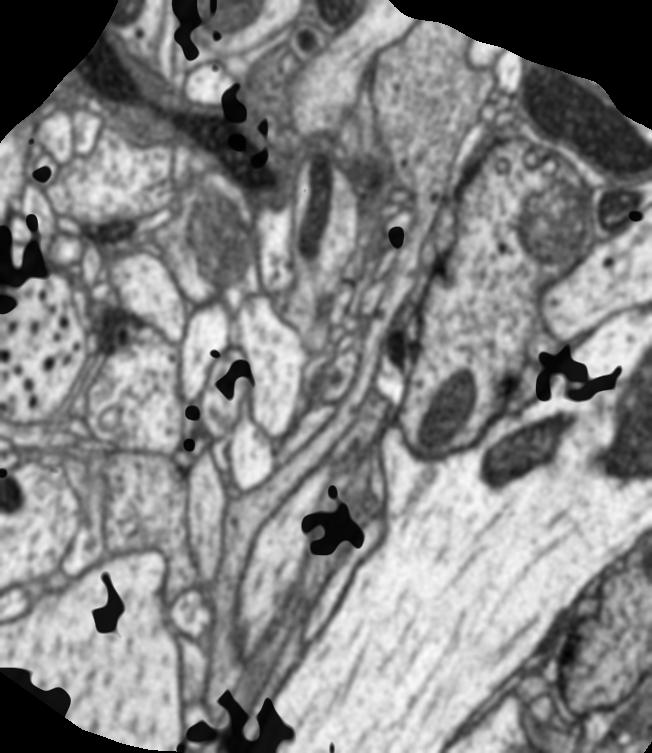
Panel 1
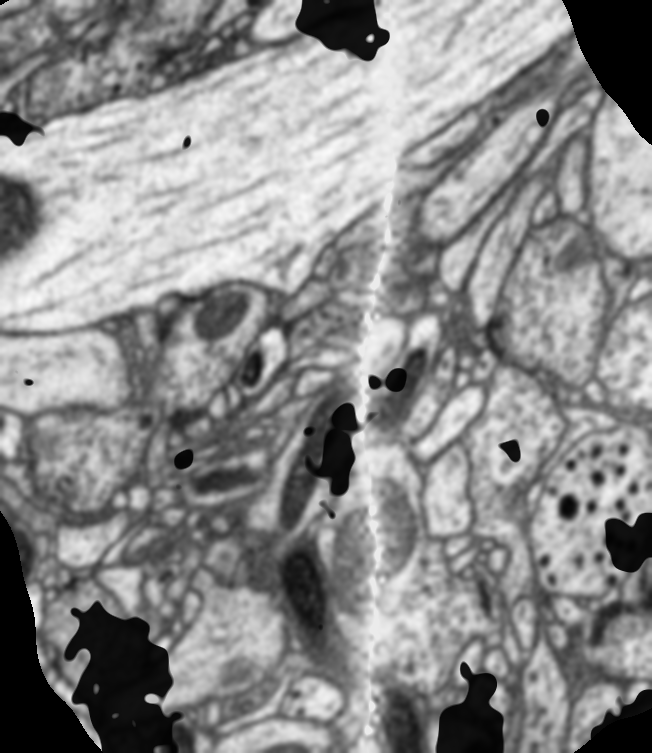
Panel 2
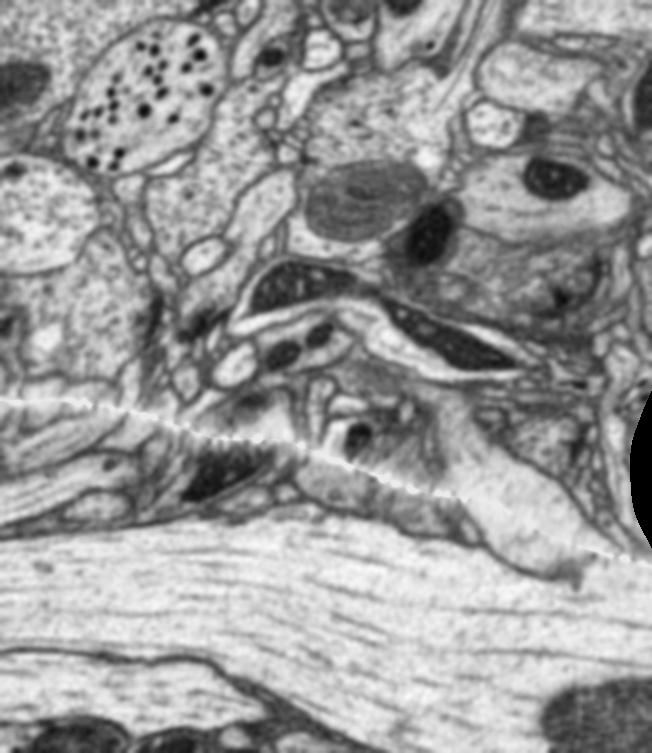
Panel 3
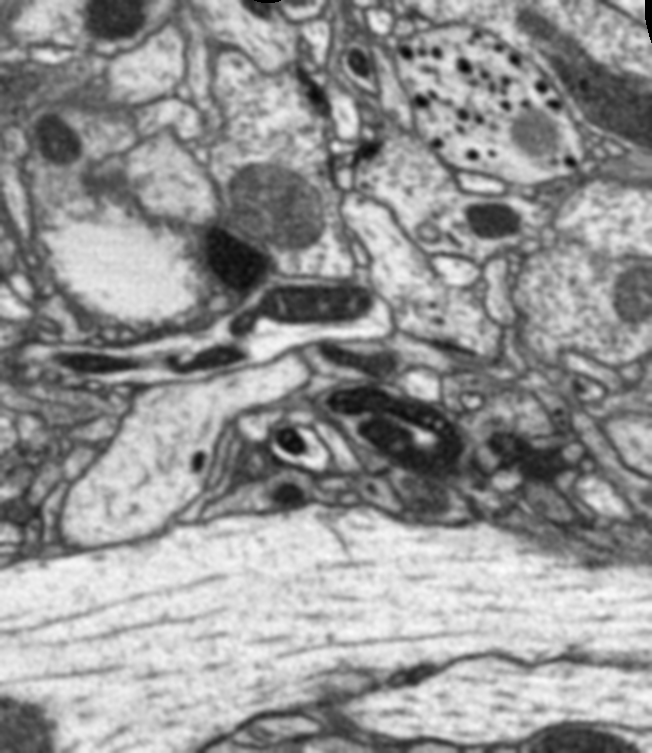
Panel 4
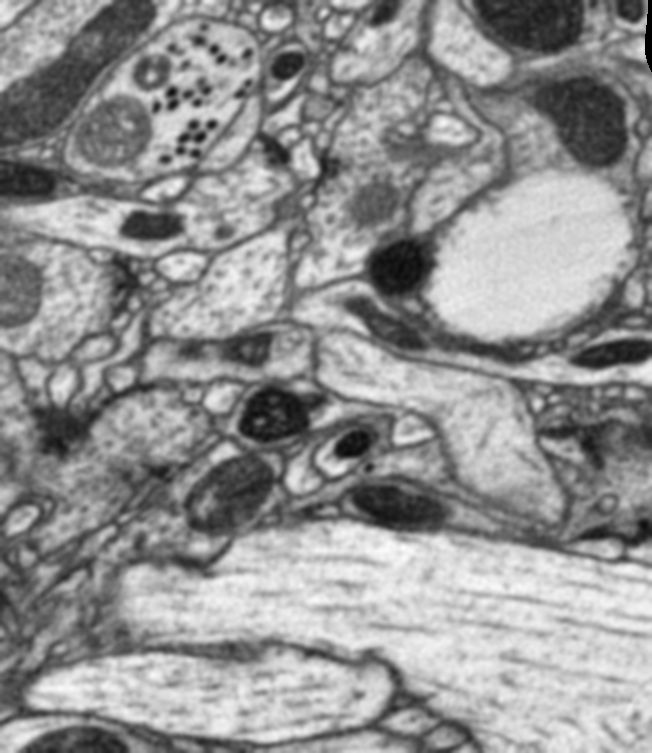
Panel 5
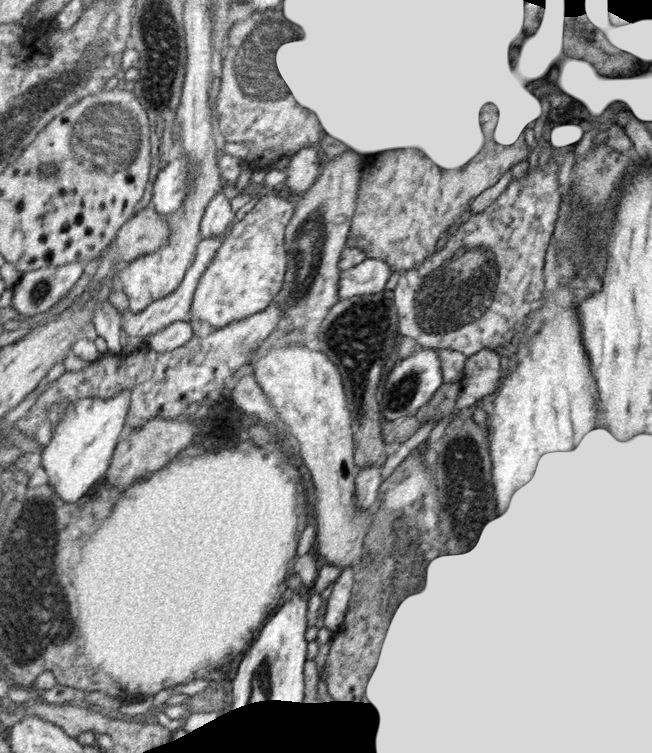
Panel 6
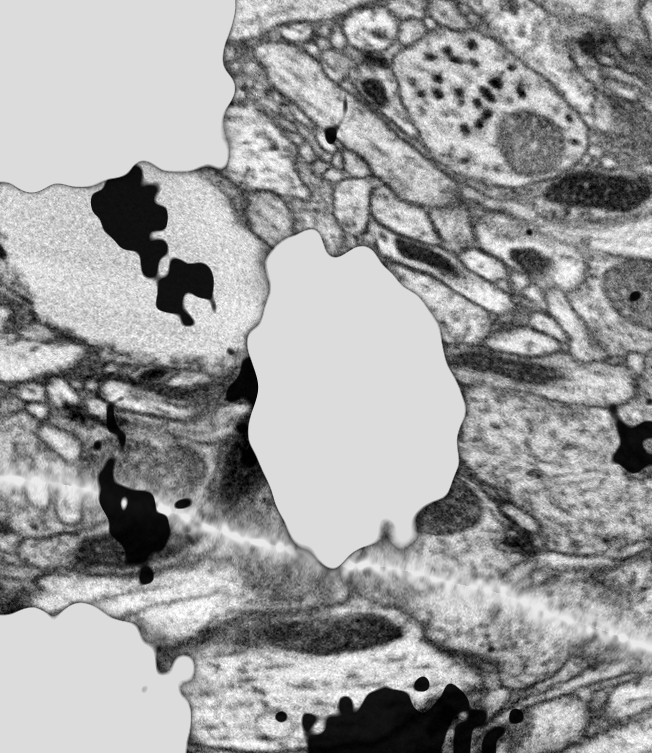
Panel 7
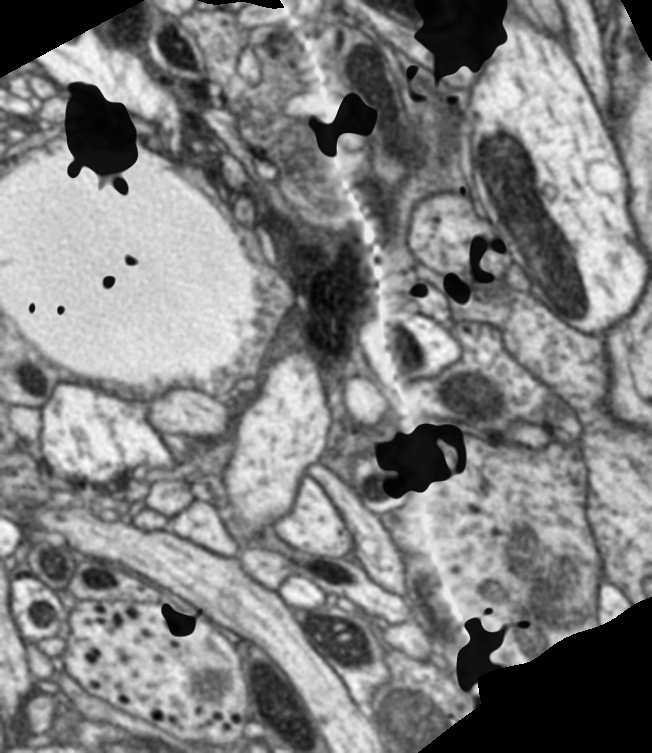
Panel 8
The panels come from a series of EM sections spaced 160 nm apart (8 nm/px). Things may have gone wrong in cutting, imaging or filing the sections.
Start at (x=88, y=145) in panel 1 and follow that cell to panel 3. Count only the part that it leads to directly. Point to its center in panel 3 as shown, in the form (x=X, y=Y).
(x=303, y=86)

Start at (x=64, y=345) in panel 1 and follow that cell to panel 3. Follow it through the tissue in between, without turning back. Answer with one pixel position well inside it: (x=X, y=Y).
(x=157, y=93)

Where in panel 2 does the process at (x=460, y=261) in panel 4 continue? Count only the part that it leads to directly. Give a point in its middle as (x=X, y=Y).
(x=461, y=407)

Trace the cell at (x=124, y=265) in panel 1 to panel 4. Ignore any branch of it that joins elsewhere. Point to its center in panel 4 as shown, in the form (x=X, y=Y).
(x=452, y=318)

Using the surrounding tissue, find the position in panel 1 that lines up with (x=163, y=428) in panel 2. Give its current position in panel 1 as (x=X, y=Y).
(x=459, y=274)

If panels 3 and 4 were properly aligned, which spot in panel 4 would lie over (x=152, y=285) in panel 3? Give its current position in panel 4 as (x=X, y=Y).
(x=495, y=293)

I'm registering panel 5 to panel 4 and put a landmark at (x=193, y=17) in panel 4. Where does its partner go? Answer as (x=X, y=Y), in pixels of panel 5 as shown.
(x=458, y=17)

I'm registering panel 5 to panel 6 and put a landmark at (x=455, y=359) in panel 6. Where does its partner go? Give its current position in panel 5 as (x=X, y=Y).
(x=304, y=495)

